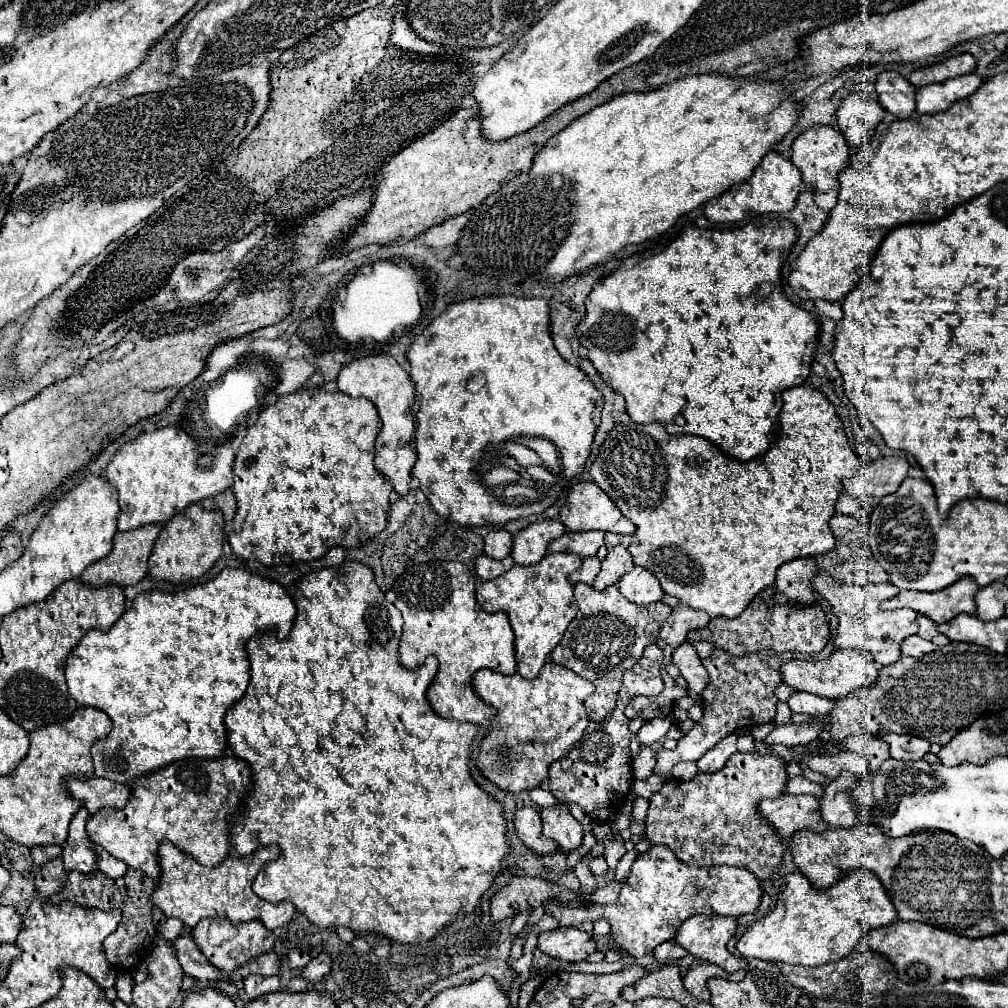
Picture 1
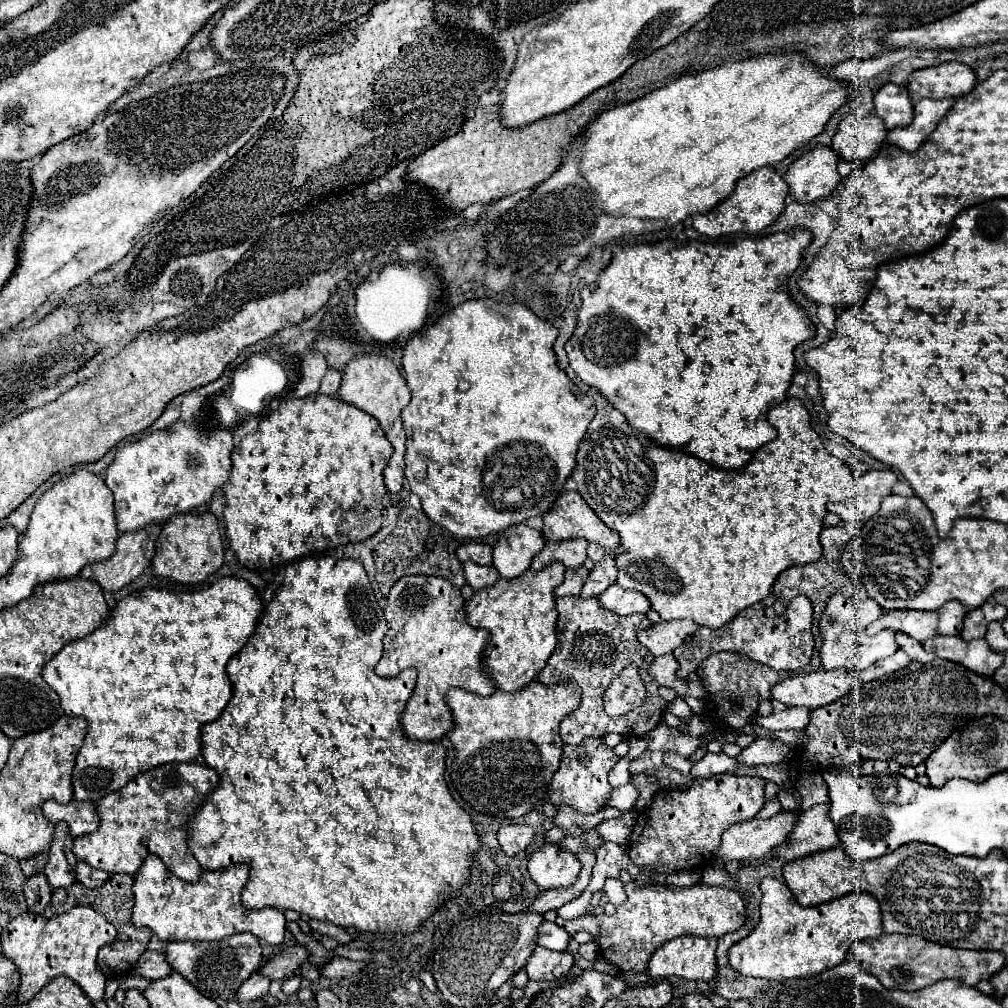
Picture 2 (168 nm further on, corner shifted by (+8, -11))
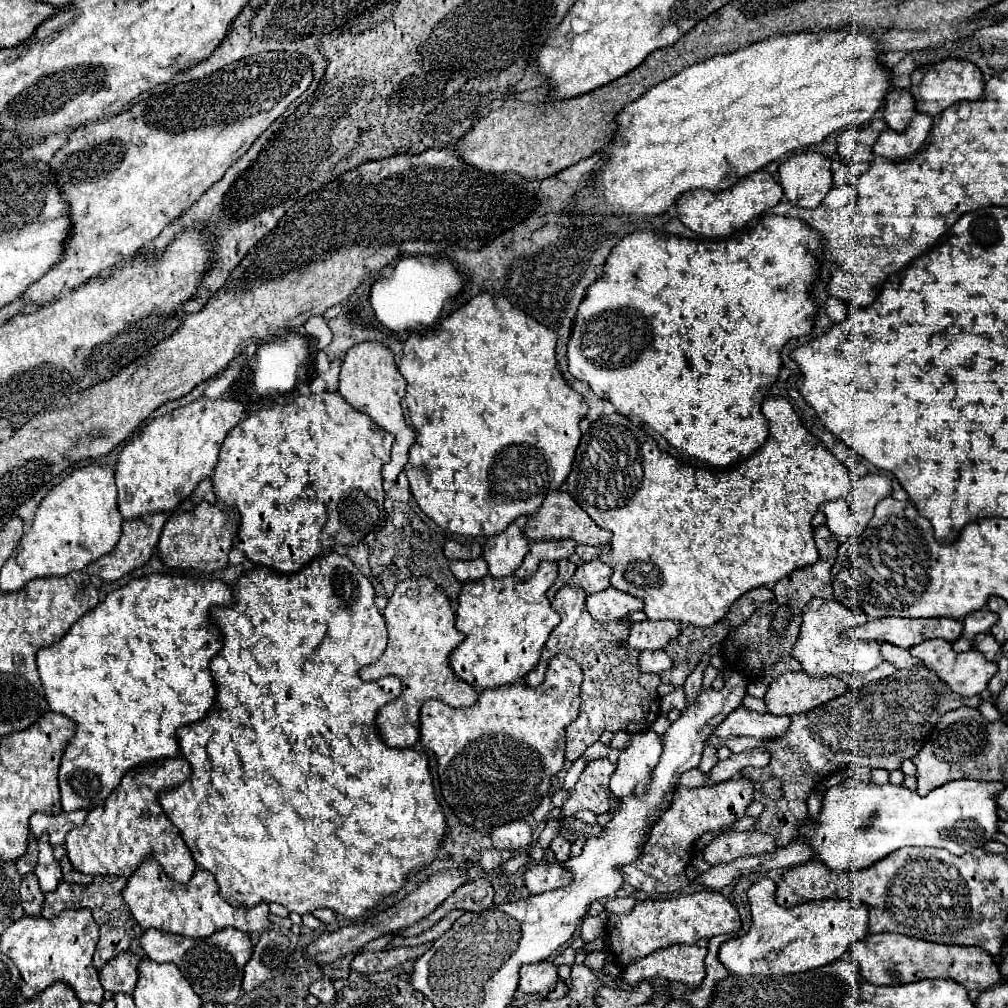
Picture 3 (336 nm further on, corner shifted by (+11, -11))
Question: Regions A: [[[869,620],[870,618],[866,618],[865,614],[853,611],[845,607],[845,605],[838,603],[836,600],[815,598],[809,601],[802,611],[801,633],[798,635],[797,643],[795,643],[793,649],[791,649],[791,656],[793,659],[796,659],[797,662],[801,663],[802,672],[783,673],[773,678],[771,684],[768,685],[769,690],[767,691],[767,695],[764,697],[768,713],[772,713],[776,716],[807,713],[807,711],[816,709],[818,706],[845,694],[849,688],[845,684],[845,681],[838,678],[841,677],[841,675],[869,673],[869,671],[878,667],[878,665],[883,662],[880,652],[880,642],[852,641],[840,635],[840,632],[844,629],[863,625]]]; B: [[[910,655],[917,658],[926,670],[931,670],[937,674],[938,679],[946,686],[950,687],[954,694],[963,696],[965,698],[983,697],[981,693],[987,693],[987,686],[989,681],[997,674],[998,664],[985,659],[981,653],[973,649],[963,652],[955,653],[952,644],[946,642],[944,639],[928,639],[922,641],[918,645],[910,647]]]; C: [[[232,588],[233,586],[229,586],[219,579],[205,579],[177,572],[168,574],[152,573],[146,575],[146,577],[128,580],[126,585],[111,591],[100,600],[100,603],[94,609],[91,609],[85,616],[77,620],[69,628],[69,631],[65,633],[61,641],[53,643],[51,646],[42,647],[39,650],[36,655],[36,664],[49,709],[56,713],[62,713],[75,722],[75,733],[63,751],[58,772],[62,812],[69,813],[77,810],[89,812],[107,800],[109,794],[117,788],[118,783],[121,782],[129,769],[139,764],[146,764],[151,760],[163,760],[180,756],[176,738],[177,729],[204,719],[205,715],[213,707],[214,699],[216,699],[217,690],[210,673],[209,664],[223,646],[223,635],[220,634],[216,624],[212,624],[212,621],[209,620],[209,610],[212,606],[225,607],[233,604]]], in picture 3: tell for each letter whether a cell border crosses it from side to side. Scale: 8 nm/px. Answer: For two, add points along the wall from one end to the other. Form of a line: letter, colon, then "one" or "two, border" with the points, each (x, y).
A: two, border (802, 672), (810, 677), (826, 677), (828, 675), (837, 677)
B: one
C: one

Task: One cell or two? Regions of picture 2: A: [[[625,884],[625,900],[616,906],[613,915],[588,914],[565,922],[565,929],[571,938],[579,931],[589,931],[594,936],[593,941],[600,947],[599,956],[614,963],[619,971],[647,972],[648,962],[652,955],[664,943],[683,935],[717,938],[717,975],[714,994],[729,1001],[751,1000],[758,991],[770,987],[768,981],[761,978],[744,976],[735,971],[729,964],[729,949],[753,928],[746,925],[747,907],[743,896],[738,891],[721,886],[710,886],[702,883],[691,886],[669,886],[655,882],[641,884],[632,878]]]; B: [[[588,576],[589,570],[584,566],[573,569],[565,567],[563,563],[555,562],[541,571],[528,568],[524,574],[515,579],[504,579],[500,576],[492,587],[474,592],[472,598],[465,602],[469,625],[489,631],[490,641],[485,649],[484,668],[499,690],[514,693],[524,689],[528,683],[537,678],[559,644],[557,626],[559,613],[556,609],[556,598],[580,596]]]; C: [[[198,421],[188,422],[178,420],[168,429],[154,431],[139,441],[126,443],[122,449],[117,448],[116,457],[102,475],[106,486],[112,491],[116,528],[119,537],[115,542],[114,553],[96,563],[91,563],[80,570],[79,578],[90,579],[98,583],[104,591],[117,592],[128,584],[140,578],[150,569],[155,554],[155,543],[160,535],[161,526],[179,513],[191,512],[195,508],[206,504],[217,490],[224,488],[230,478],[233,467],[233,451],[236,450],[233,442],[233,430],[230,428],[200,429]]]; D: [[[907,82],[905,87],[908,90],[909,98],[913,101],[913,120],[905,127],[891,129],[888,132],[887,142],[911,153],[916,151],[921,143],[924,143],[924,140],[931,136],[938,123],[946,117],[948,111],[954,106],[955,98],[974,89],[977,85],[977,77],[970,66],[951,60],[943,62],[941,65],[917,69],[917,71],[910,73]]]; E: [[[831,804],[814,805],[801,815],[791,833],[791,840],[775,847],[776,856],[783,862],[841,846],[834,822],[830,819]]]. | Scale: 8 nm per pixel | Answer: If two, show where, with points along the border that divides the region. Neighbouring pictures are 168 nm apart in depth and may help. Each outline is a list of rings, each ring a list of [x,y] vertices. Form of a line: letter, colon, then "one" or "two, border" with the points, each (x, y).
A: two, border (745, 925), (731, 931), (717, 938)
B: two, border (567, 568), (563, 580), (553, 590), (557, 597)
C: two, border (161, 525), (154, 523), (132, 532), (122, 532), (119, 534)
D: two, border (955, 97), (924, 97), (913, 102)
E: one

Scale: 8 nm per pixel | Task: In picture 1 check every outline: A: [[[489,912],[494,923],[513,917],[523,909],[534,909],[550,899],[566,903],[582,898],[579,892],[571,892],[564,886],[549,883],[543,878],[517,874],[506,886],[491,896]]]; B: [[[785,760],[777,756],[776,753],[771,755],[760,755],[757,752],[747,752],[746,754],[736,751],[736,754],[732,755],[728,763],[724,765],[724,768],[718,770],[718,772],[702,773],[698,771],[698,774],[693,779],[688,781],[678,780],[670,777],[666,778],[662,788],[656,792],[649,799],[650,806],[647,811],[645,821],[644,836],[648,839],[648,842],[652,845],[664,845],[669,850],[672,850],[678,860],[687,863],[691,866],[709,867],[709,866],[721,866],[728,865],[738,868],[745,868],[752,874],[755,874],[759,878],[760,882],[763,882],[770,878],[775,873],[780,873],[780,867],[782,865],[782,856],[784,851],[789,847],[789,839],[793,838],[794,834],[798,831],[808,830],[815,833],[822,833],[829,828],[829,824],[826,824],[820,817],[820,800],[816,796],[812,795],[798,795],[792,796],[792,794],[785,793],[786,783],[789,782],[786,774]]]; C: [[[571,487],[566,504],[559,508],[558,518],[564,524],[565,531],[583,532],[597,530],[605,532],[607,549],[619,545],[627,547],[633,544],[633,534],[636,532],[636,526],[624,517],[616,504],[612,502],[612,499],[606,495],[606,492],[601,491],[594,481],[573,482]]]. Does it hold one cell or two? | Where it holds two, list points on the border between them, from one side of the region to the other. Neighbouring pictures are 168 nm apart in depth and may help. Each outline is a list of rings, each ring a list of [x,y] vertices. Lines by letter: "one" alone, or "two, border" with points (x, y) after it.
A: one
B: two, border (784, 793), (763, 798), (755, 806), (755, 809), (787, 842)
C: two, border (605, 533), (609, 531), (622, 535), (632, 535)

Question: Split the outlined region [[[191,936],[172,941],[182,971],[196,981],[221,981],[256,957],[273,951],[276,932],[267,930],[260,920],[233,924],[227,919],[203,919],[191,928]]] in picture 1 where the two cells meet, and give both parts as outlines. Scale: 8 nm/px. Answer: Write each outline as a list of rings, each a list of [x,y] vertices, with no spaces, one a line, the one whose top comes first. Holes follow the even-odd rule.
[[[203,919],[191,929],[191,938],[201,954],[204,954],[206,960],[214,965],[214,968],[221,970],[226,977],[230,977],[235,970],[255,960],[256,957],[273,951],[277,938],[276,932],[267,930],[260,920],[233,924],[227,919]]]
[[[180,936],[172,941],[172,945],[176,959],[186,975],[192,976],[196,981],[217,982],[225,978],[223,972],[214,968],[214,965],[206,960],[204,954],[201,954],[191,936]]]

